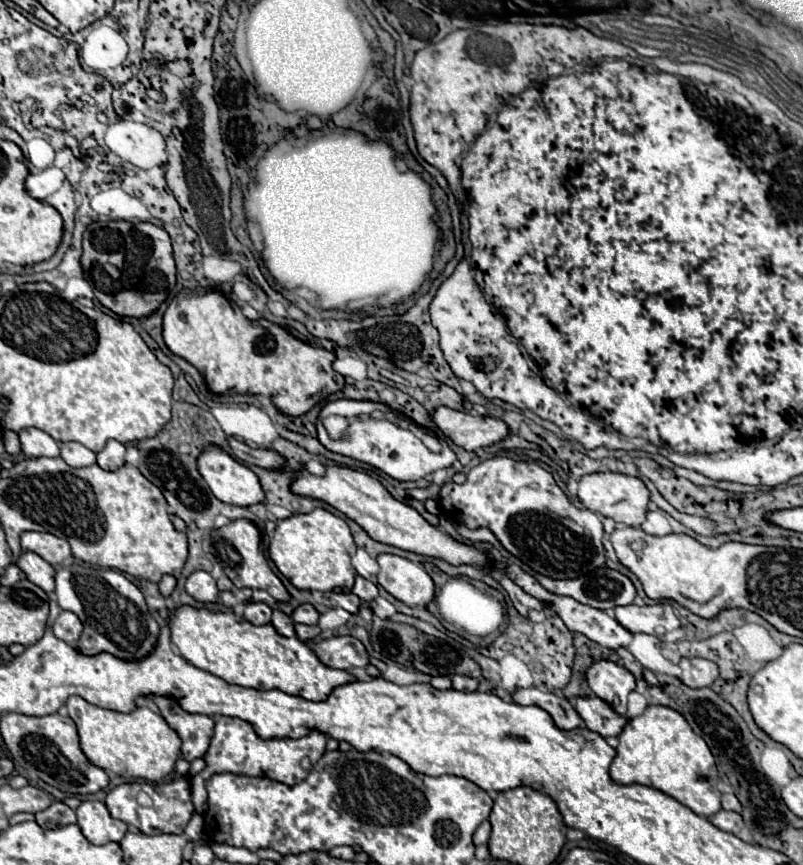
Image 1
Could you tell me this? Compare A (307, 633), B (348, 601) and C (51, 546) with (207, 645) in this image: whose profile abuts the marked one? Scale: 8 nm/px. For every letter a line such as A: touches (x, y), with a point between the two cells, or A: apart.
A: touches (302, 640)
B: apart
C: apart

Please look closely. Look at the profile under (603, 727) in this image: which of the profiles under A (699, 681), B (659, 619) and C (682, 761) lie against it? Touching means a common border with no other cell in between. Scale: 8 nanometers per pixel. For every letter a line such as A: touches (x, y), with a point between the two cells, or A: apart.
A: apart
B: apart
C: touches (623, 727)

